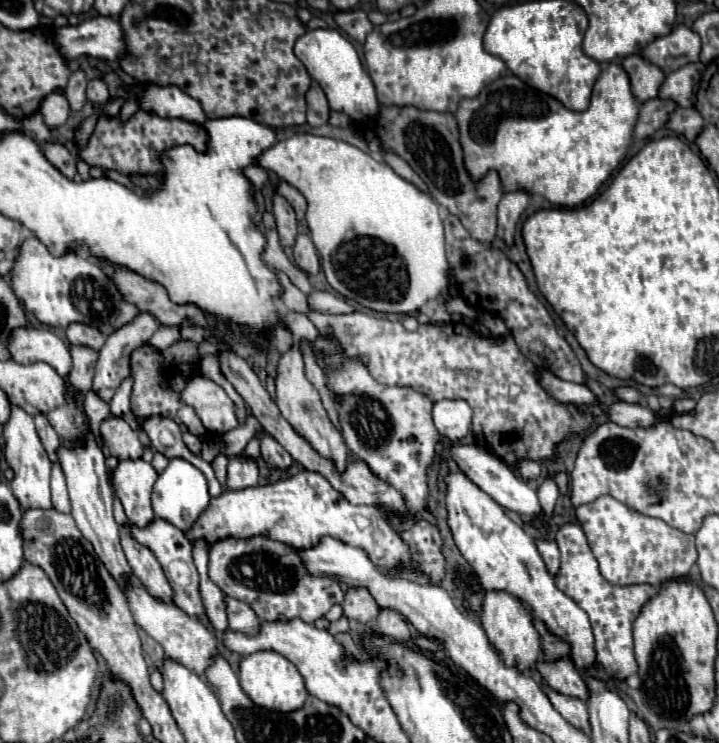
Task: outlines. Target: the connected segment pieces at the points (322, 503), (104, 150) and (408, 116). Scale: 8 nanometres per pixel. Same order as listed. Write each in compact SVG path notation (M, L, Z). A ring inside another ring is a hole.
M300 470L298 474L268 486L244 488L238 492L222 492L218 498L210 500L208 510L200 514L196 526L190 526L190 530L186 530L184 536L190 542L204 540L210 546L224 538L264 536L290 544L294 548L312 548L320 542L322 536L332 536L350 546L364 548L370 560L376 562L380 568L398 568L404 578L428 584L426 576L410 568L400 568L400 564L408 566L408 546L390 528L390 524L382 518L382 512L376 506L350 504L338 490L330 486L330 482L322 474L310 470Z
M138 110L130 120L122 122L120 116L100 116L96 122L96 128L92 136L88 138L88 144L84 148L78 148L80 160L84 160L88 166L100 166L104 170L116 170L120 174L136 176L136 174L154 174L158 178L164 176L164 164L160 156L164 150L170 150L174 146L190 144L196 152L206 152L208 144L208 132L200 124L192 124L180 118L160 118L154 112Z
M388 106L380 108L378 120L374 122L374 132L382 140L384 148L396 152L418 172L434 200L458 216L474 240L490 244L496 238L496 208L504 194L500 176L496 170L490 170L482 180L472 180L464 168L458 126L452 114L418 110L414 106Z

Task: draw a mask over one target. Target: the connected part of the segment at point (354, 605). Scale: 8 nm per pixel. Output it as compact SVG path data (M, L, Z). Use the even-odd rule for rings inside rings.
M348 588L342 608L344 608L346 618L358 620L362 624L372 622L380 612L380 606L372 598L372 594L364 588Z

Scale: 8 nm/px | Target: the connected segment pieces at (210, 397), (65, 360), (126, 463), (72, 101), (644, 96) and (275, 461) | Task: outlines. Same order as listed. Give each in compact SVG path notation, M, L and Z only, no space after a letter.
M196 376L188 380L186 390L182 392L182 402L192 406L206 430L214 432L216 436L222 436L240 424L236 416L236 404L228 398L224 388L208 378Z
M20 328L12 330L12 338L8 338L10 358L18 364L46 362L60 376L66 376L72 368L72 358L64 340L48 330L38 328Z
M142 458L120 460L118 466L110 470L112 494L122 502L128 520L136 526L146 526L154 518L150 494L156 478L158 472Z
M80 68L74 70L70 80L68 80L66 92L64 92L72 110L82 110L82 106L86 104L86 84L88 84L86 72Z
M632 54L628 58L622 60L624 70L630 76L630 84L632 90L636 94L638 100L648 100L648 98L656 98L658 96L658 88L664 82L664 72L658 66L652 66L644 56L640 54Z
M266 432L260 434L260 450L266 466L272 470L288 470L294 462L292 456Z

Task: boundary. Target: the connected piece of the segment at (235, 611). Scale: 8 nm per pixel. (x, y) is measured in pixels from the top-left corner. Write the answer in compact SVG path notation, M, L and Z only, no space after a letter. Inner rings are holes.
M224 598L226 602L226 614L228 614L228 624L230 630L238 630L244 634L254 634L260 628L260 618L254 614L254 610L236 598Z

